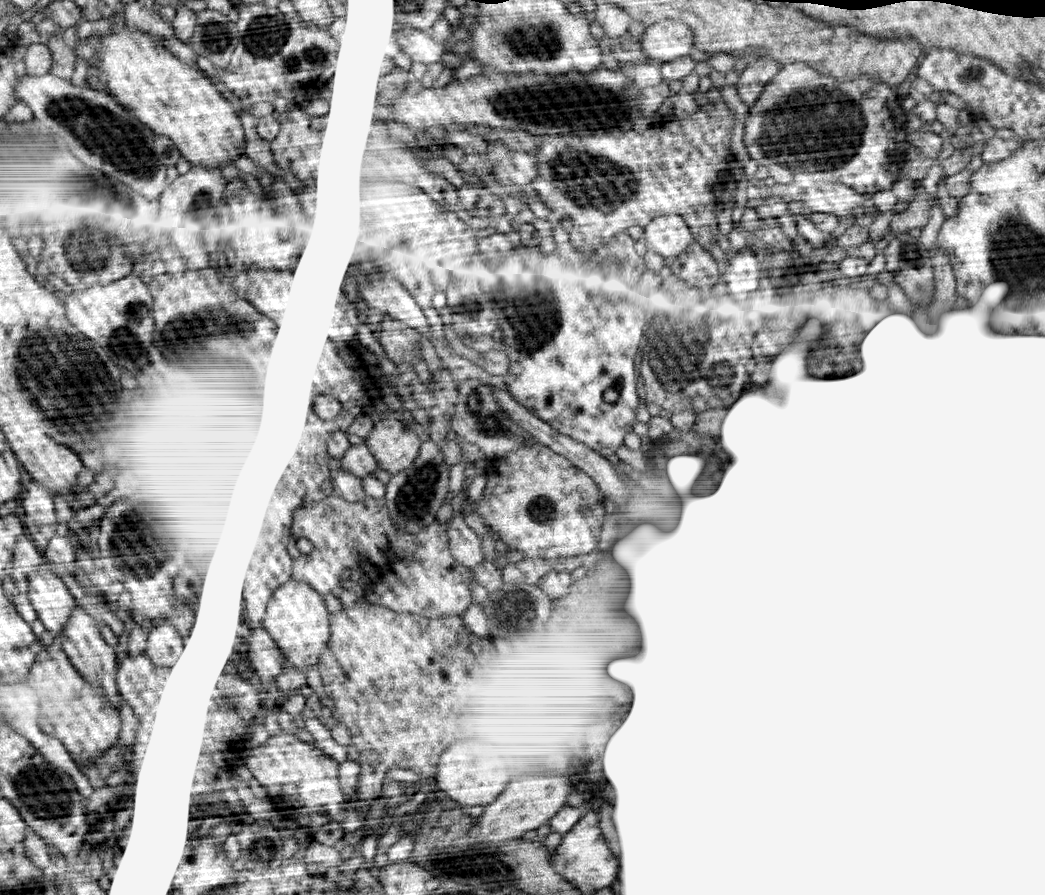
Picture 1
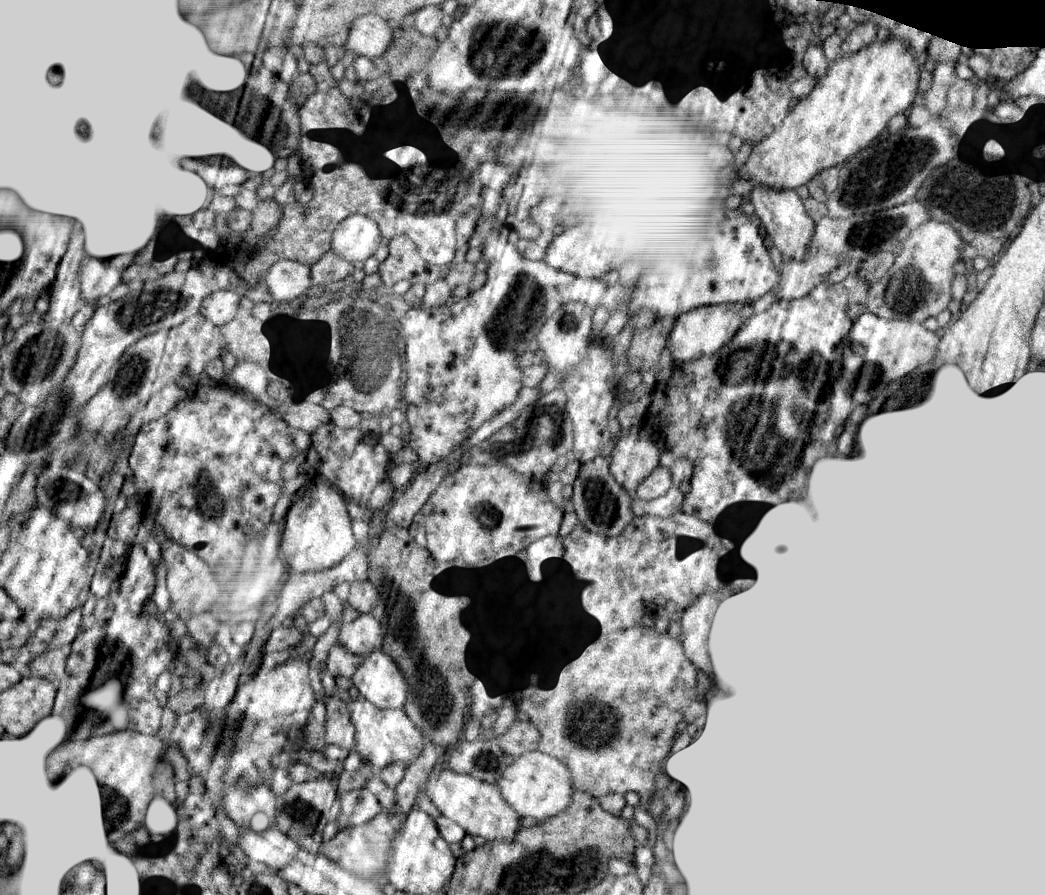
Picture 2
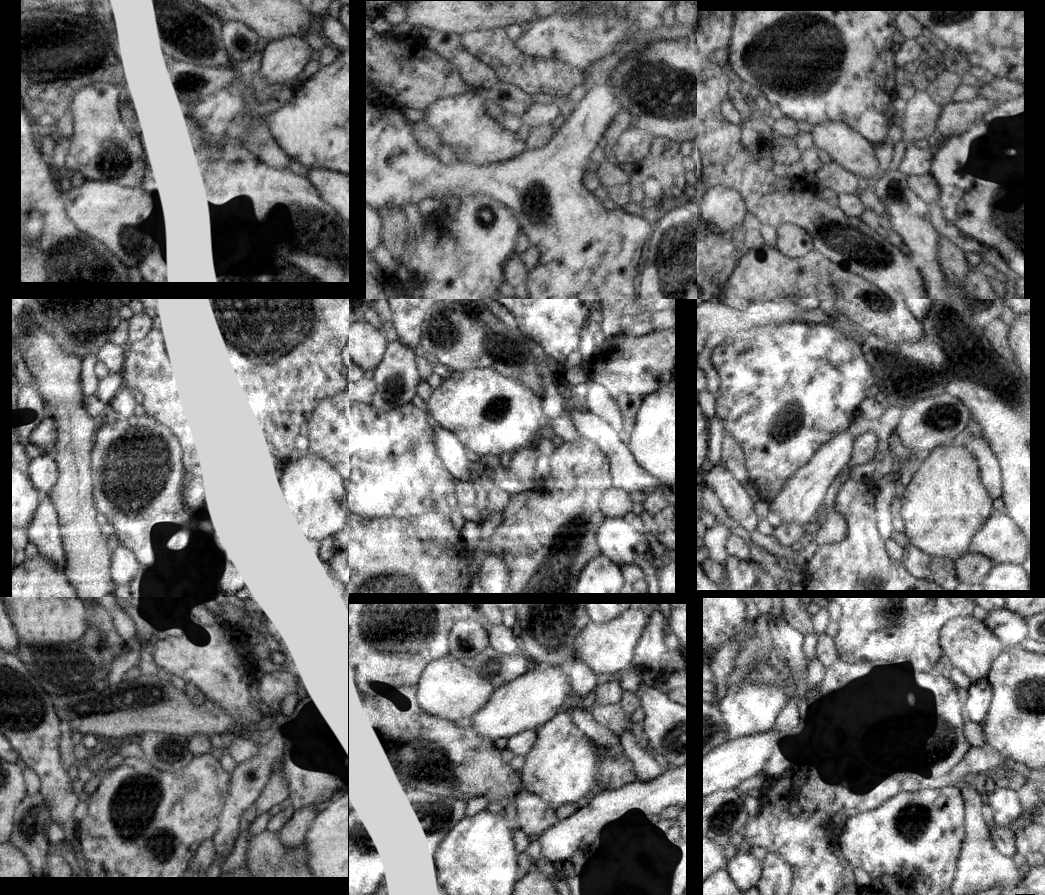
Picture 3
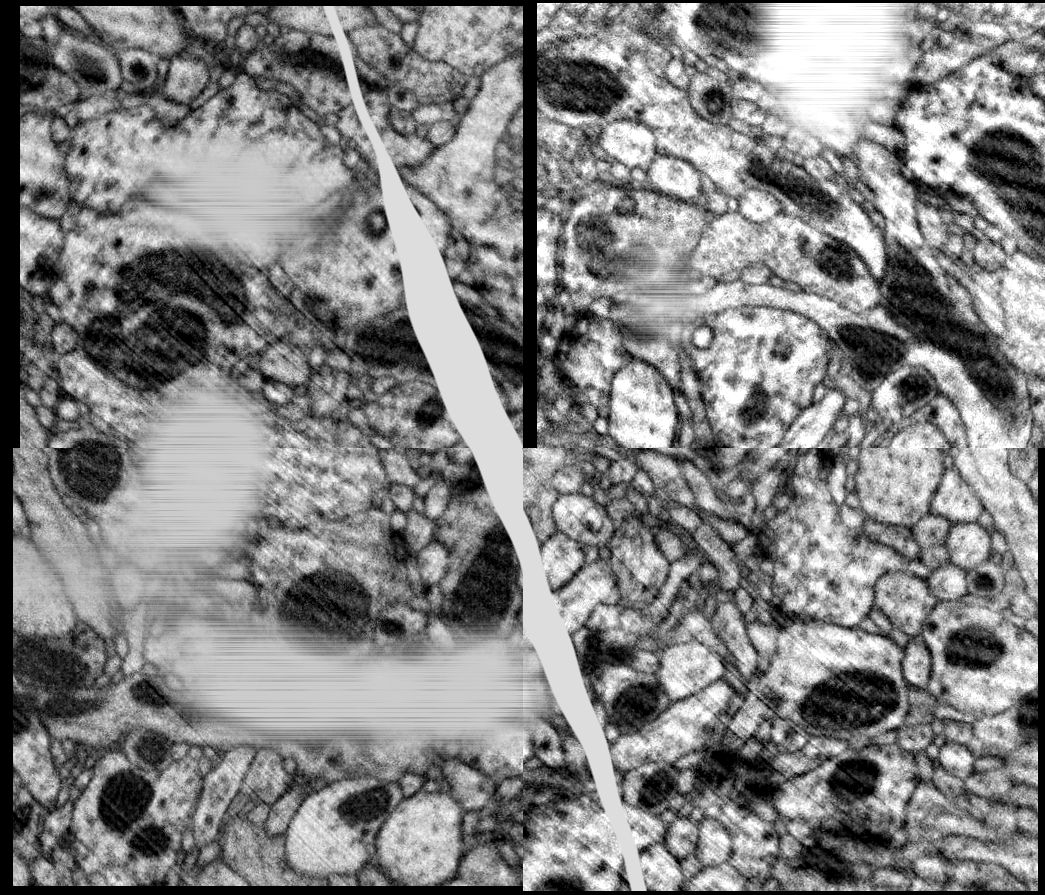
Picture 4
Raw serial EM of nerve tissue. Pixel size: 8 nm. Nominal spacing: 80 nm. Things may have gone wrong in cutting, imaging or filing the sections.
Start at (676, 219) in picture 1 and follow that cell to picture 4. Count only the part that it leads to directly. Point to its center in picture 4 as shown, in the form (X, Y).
(630, 143)

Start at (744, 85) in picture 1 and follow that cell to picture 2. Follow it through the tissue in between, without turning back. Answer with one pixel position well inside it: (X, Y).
(280, 61)

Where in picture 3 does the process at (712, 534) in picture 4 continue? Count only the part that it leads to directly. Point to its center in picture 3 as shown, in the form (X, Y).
(795, 612)

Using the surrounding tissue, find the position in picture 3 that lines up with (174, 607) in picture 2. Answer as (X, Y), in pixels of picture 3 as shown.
(807, 529)

